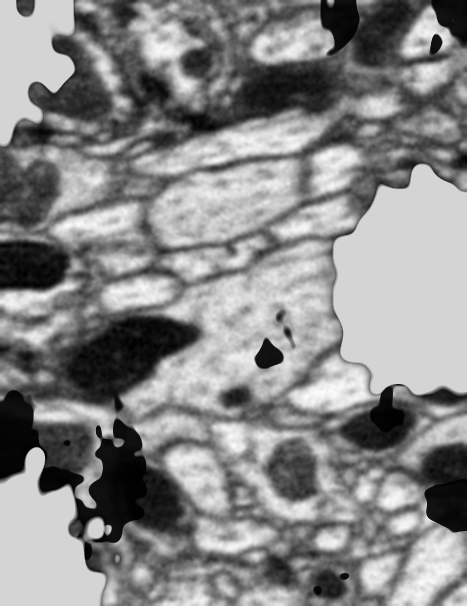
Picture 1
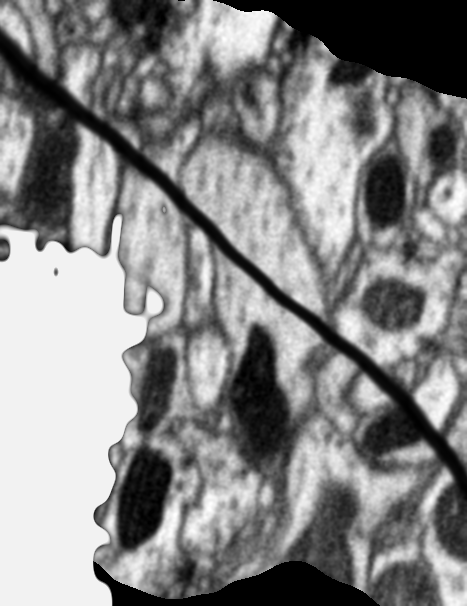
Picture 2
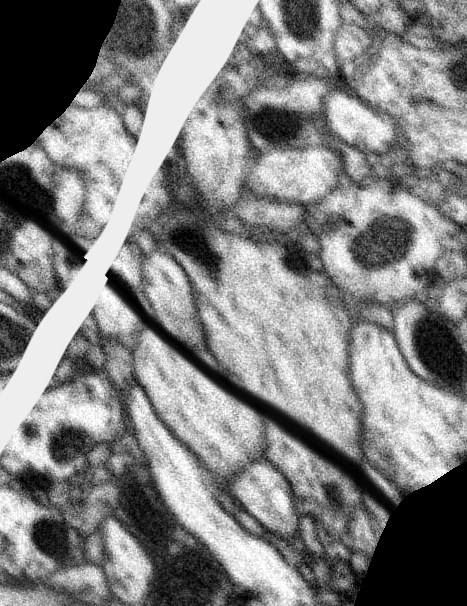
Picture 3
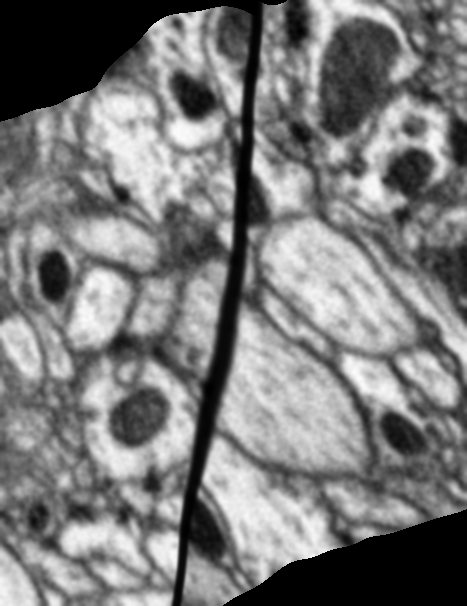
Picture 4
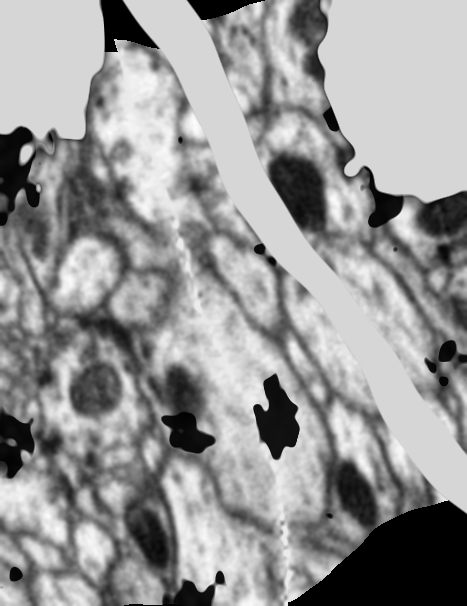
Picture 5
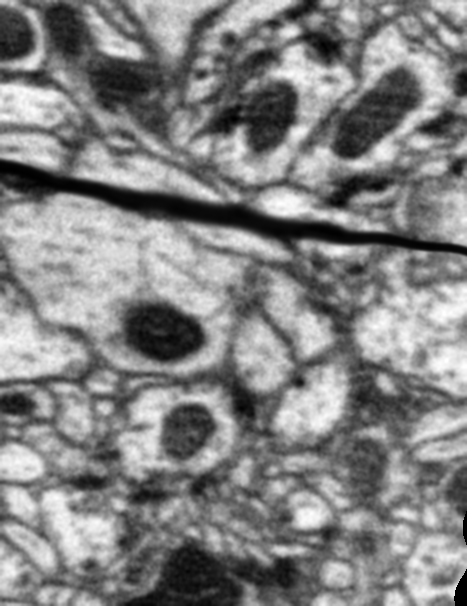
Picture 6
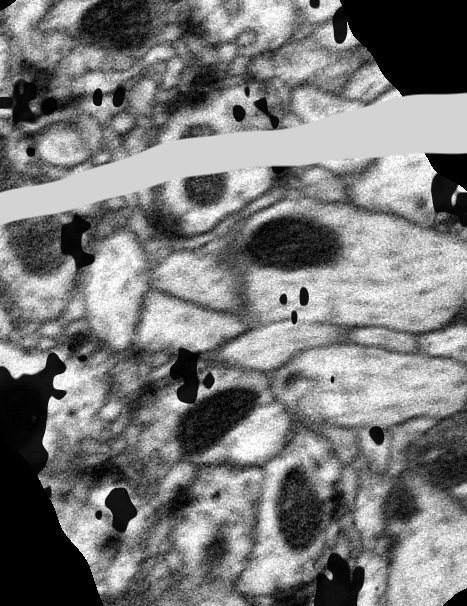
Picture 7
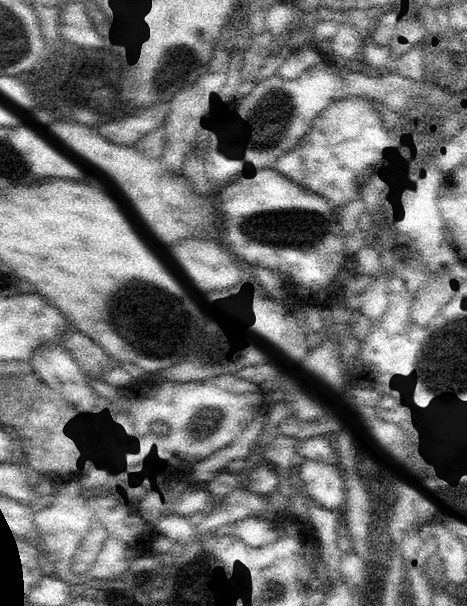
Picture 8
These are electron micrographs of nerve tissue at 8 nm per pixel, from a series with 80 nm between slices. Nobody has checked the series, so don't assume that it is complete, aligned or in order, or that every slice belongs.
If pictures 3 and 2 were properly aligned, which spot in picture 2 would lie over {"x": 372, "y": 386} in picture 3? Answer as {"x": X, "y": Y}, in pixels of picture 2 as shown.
{"x": 313, "y": 188}

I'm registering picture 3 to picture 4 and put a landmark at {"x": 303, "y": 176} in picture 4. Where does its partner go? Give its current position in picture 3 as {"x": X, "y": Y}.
{"x": 108, "y": 340}

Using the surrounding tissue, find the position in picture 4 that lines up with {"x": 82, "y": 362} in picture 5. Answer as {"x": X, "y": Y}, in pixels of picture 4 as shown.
{"x": 121, "y": 390}

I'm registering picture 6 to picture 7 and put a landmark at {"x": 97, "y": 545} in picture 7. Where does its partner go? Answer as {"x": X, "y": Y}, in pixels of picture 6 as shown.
{"x": 464, "y": 188}

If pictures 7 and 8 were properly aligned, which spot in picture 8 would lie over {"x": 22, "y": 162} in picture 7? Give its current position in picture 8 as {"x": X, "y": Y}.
{"x": 361, "y": 503}

